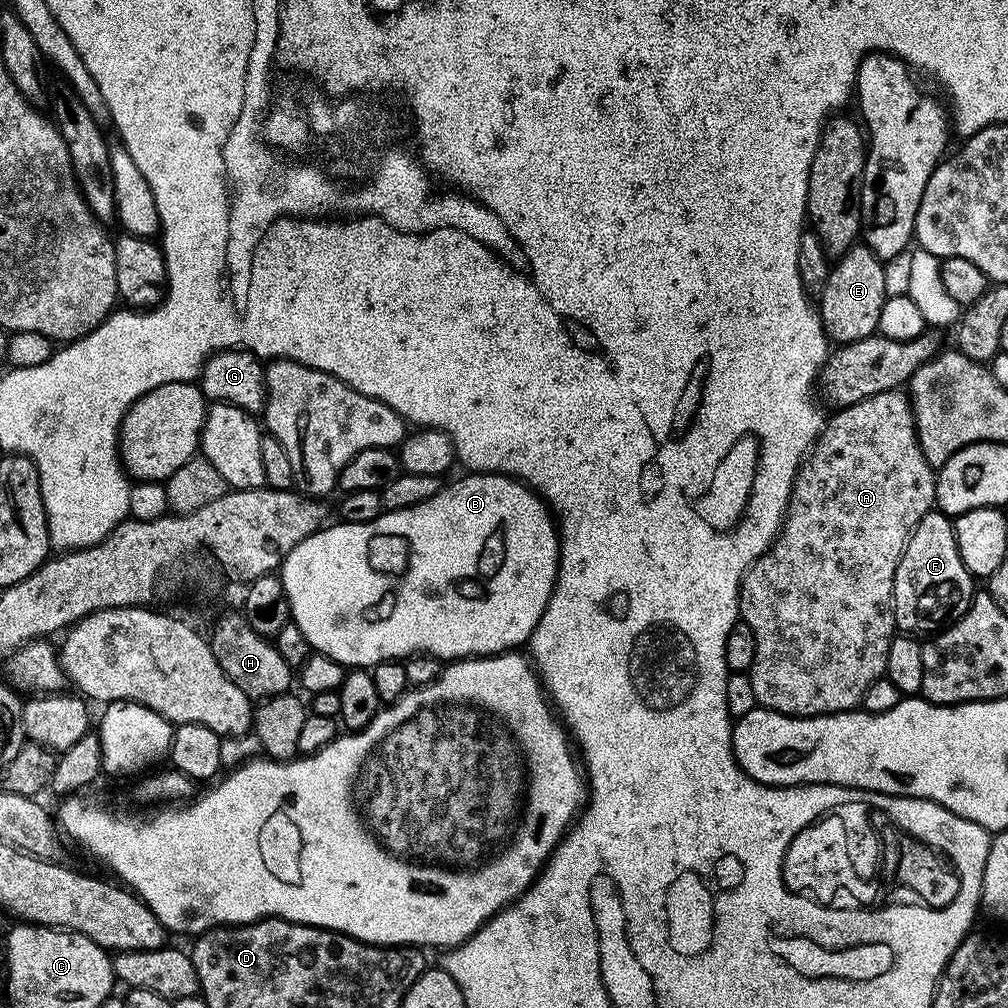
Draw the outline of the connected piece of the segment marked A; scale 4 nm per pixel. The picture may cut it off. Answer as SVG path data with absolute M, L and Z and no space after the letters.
M893 390L868 396L849 408L839 409L836 417L825 423L815 444L804 457L800 469L792 483L792 493L788 499L788 508L784 511L784 523L772 547L752 563L740 582L740 616L743 623L754 630L754 662L750 677L756 695L756 703L772 712L781 712L787 716L829 716L835 712L851 712L864 703L866 690L874 681L881 679L886 670L886 654L890 654L890 642L897 631L896 618L892 615L892 591L896 567L902 558L908 539L916 529L916 524L928 512L933 511L936 503L936 472L926 462L916 437L916 423L912 413L912 401L903 391Z

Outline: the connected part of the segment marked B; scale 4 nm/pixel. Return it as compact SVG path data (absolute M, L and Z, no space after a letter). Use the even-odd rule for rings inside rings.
M481 472L479 474L464 475L468 476L462 477L461 480L454 481L449 488L448 485L441 487L440 492L438 494L434 494L434 498L430 498L418 506L410 506L406 510L398 510L397 512L385 510L380 513L380 517L378 517L374 522L366 522L365 524L346 524L343 522L335 522L336 524L329 523L323 530L315 532L312 536L308 536L303 542L301 542L301 544L294 546L294 550L290 550L290 554L284 560L282 565L284 589L288 595L288 603L292 606L292 620L298 626L298 630L302 630L302 634L308 640L308 645L311 648L317 652L321 652L323 656L330 657L331 660L338 661L339 664L351 666L356 670L368 670L377 664L384 663L386 660L399 661L401 658L407 658L417 654L437 656L437 658L442 662L455 662L465 658L475 658L478 656L498 656L502 652L510 652L519 649L521 647L519 644L527 645L529 641L531 641L532 631L538 626L538 622L542 618L542 614L550 602L552 588L556 585L556 571L560 565L560 537L558 535L558 525L547 503L541 500L527 484L511 476L505 476L494 472Z

